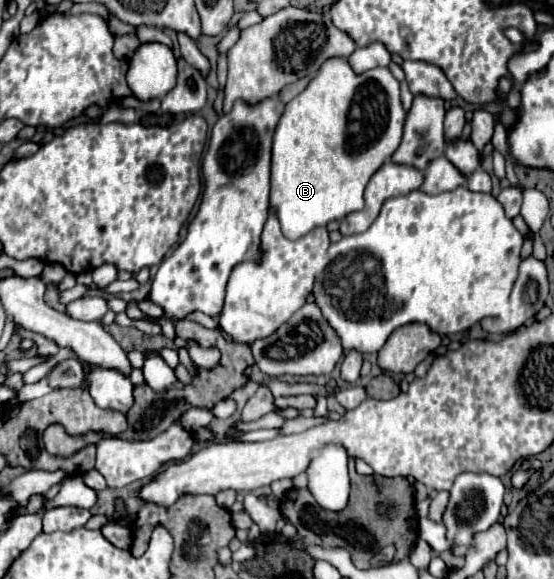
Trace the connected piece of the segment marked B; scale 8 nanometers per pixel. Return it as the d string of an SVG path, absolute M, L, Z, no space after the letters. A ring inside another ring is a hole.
M329 59L327 63L323 63L323 67L319 69L319 73L313 77L313 81L307 85L307 89L297 95L293 101L289 101L285 105L285 113L279 119L279 125L275 129L273 135L273 165L271 165L271 207L275 209L275 215L281 223L281 231L287 239L301 239L303 235L307 235L309 231L313 231L315 227L325 227L329 221L341 221L343 217L347 217L349 213L361 211L363 209L363 191L371 179L371 175L395 153L395 147L399 147L401 143L401 135L403 135L403 123L405 123L405 109L401 105L399 99L399 81L391 75L389 69L385 67L377 67L371 69L363 75L355 75L351 71L351 67L347 67L347 59Z

